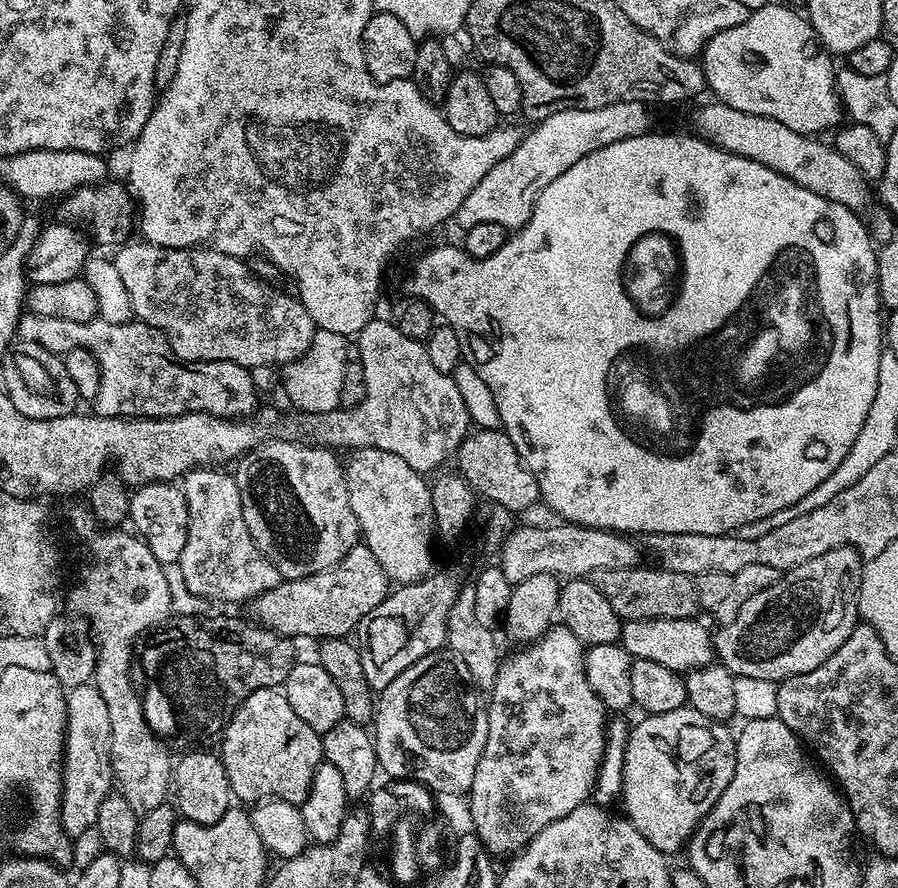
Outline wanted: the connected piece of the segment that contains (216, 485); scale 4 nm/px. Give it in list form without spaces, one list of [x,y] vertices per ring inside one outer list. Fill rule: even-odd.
[[[219,467],[195,468],[182,477],[182,487],[188,507],[186,546],[178,565],[185,591],[222,604],[236,604],[261,597],[280,584],[281,574],[273,566],[246,526],[242,514],[242,494],[231,471]]]

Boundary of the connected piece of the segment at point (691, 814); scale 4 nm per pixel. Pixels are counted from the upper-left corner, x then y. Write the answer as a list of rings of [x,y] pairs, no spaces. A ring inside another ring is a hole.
[[[685,706],[657,716],[645,715],[631,725],[628,745],[624,751],[624,787],[622,801],[632,824],[644,835],[649,849],[669,854],[685,847],[692,833],[706,814],[722,798],[722,790],[730,786],[736,765],[736,736],[723,720],[711,720],[698,710]]]

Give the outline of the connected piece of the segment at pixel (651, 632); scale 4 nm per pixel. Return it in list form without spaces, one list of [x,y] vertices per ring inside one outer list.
[[[654,618],[653,620],[625,620],[620,629],[619,644],[633,660],[659,662],[670,670],[687,674],[706,667],[714,660],[714,636],[700,618]]]

